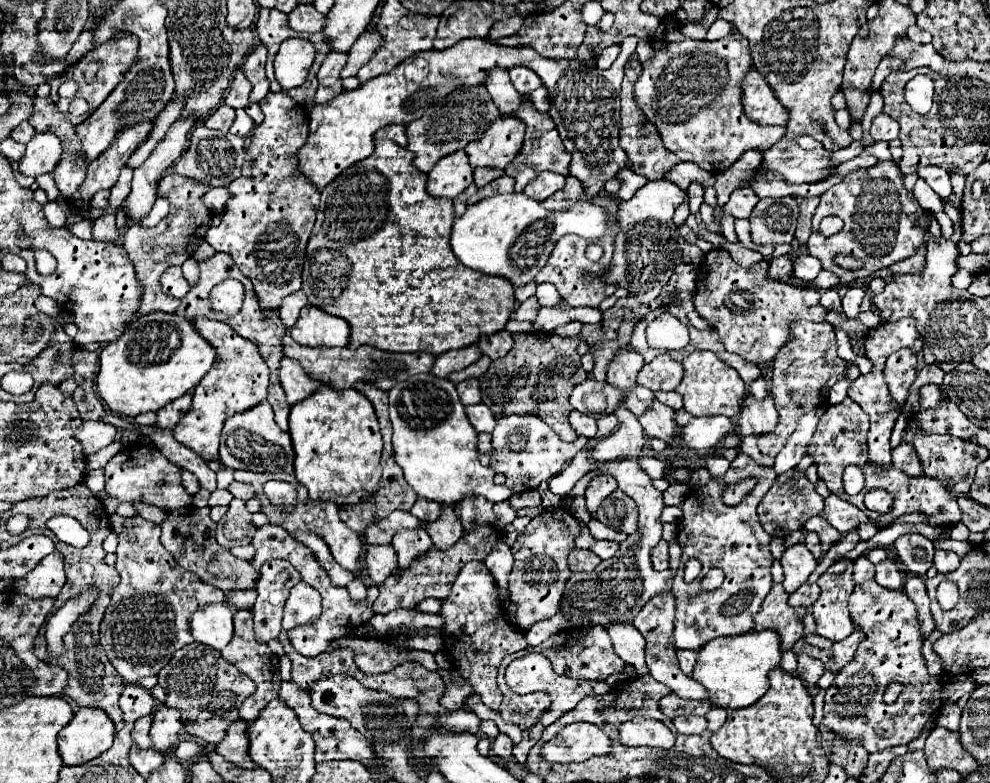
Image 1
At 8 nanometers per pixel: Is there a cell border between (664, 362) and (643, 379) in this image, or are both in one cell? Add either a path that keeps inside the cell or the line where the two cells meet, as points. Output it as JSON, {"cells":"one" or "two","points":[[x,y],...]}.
{"cells":"one","points":[[651,374]]}

